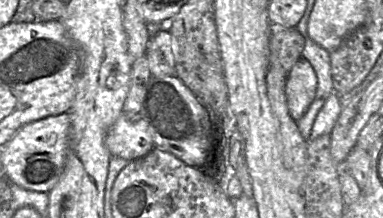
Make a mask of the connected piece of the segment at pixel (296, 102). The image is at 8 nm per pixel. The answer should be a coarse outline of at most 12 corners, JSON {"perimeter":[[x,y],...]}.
{"perimeter":[[301,57],[287,73],[286,102],[298,121],[313,102],[317,75]]}

